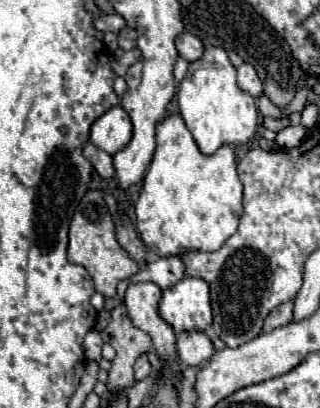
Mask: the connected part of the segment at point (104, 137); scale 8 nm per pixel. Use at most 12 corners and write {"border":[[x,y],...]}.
{"border":[[114,105],[94,121],[90,143],[114,155],[130,141],[130,117]]}

